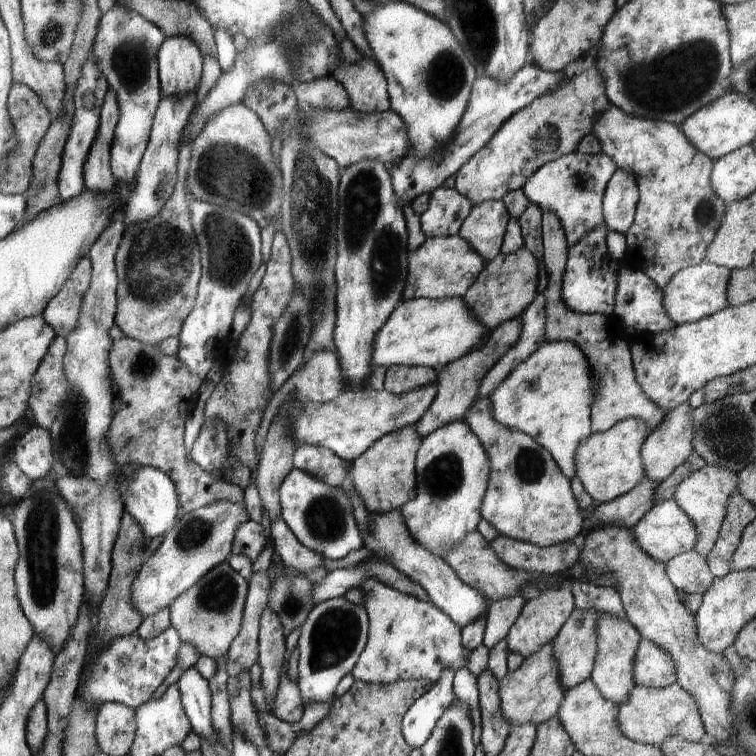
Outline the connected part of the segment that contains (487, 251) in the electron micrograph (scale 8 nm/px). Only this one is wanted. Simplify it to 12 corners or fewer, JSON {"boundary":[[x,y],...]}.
{"boundary":[[502,201],[473,206],[459,235],[486,260],[501,252]]}

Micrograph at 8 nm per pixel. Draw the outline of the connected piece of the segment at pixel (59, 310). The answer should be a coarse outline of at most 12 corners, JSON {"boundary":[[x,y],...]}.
{"boundary":[[87,256],[43,314],[68,338],[93,285]]}

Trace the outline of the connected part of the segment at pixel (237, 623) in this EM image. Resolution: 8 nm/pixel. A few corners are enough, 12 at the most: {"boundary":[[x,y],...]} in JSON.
{"boundary":[[225,561],[169,607],[181,644],[226,657],[249,581]]}

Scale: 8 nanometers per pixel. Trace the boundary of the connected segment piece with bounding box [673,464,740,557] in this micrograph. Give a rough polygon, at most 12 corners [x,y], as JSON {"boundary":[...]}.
{"boundary":[[704,465],[673,499],[693,520],[708,557],[738,490],[737,473]]}

